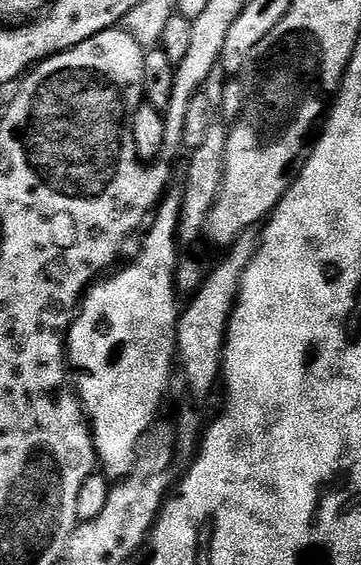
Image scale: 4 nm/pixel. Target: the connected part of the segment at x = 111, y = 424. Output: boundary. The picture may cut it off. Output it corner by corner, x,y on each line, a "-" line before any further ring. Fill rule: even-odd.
171,195
155,212
150,223
152,232
145,237
144,252
136,263
121,266
103,281
93,283
68,331
66,358
74,372
74,386
90,420
99,466
112,481
131,475
138,459
136,446
151,429
164,403
172,367
174,371
178,359
178,291
174,284
181,196

